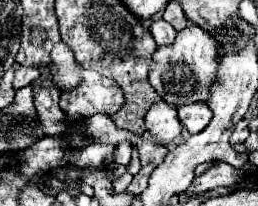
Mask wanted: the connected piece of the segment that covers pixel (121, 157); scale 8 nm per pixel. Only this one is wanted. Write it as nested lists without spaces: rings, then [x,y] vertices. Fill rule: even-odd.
[[[130,141],[118,143],[116,153],[114,153],[114,161],[120,163],[120,165],[128,165],[130,163],[130,151],[132,151],[132,143]]]

